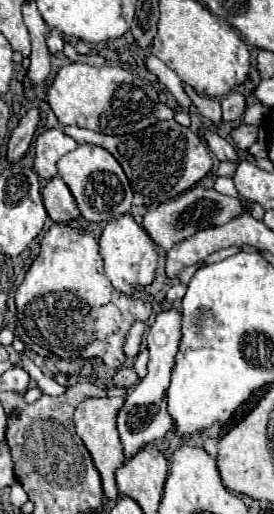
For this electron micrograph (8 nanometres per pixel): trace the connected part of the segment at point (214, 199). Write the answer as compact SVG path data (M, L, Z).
M192 187L188 191L184 191L182 195L178 195L172 201L166 201L162 205L158 205L156 209L148 211L146 217L142 219L142 227L148 231L148 235L152 237L152 241L168 251L172 249L174 243L180 243L184 239L188 239L192 233L196 233L198 229L206 229L206 227L216 227L216 225L224 225L228 223L232 217L236 217L236 213L244 213L246 209L240 205L240 199L234 197L226 197L214 189L204 189L204 187Z

